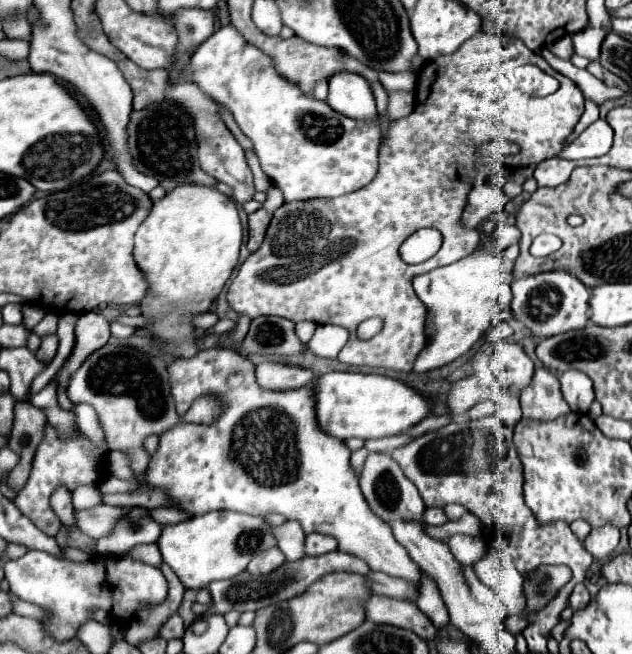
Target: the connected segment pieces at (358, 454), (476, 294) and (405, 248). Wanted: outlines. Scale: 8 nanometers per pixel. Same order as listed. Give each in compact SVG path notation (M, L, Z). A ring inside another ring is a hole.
M363 447L363 449L359 449L359 451L355 451L353 455L351 455L351 461L349 461L349 465L351 465L351 469L353 469L353 473L361 473L361 469L363 469L363 463L365 463L365 459L367 459L367 455L369 455L369 451Z
M499 223L495 233L485 239L481 249L475 249L471 255L459 259L457 263L451 263L447 267L437 267L413 279L413 289L417 297L429 309L427 345L415 361L417 373L427 373L455 361L459 355L467 353L477 343L477 339L487 331L489 313L499 299L499 279L487 279L489 261L495 259L501 265L503 251L509 245L519 243L519 237L521 233L515 225Z
M423 227L415 231L400 247L400 256L407 264L417 264L439 251L439 231L435 227Z

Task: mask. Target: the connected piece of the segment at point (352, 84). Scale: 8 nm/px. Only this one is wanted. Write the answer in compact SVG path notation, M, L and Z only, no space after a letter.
M337 73L337 77L329 81L327 105L337 113L343 113L345 117L353 117L357 121L373 123L377 119L371 85L355 73Z

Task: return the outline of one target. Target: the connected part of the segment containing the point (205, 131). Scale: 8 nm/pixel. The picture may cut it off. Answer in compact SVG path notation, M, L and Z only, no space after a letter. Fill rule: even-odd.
M179 83L175 87L169 87L167 97L171 101L177 101L179 105L183 105L195 119L195 131L197 131L197 141L199 141L199 161L201 167L217 177L223 179L227 185L231 185L235 189L233 199L243 205L247 201L253 199L255 195L255 187L253 187L253 175L251 169L245 161L245 153L241 149L241 145L235 141L235 137L231 135L231 131L225 127L225 123L221 121L219 113L217 113L217 103L213 103L205 93L201 93L201 89L197 89L197 85L193 83Z

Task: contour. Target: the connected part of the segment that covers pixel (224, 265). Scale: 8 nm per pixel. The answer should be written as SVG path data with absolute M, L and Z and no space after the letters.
M185 183L177 185L165 197L153 203L149 217L141 223L139 231L135 233L135 261L145 273L149 281L149 297L141 301L141 311L153 319L149 327L151 335L165 343L165 351L171 351L173 357L191 357L199 351L197 343L193 341L193 325L191 317L205 313L213 299L221 293L223 285L231 277L241 247L241 221L237 205L231 197L219 193L215 187Z

